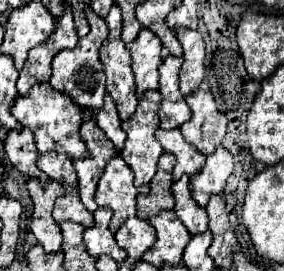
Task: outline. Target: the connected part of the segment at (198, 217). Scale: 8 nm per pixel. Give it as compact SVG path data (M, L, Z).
M182 176L178 182L172 184L172 192L176 198L174 212L182 220L182 224L188 228L190 234L202 234L208 230L208 216L202 206L196 204L196 200L190 194L190 178Z

